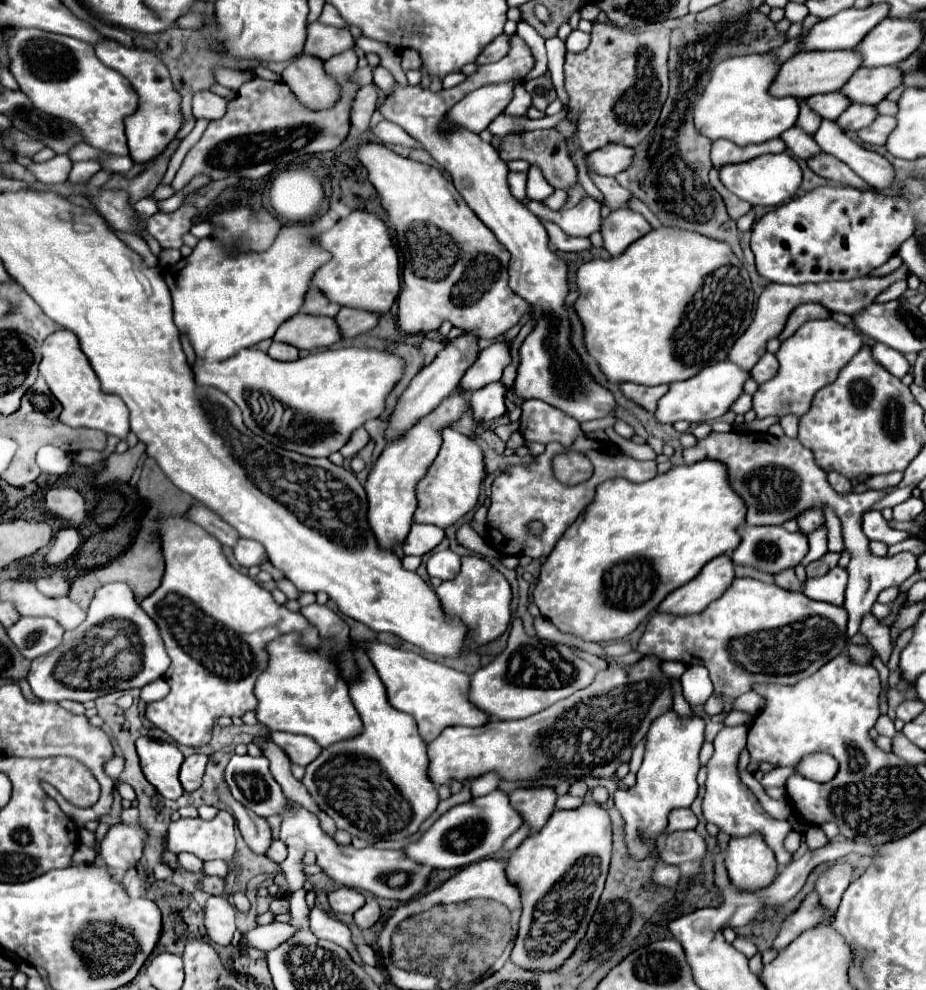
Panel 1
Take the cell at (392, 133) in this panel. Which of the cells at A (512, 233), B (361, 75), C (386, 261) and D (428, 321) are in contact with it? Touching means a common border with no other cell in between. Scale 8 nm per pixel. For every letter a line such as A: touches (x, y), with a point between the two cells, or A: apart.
A: touches (405, 131)
B: apart
C: apart
D: touches (382, 143)

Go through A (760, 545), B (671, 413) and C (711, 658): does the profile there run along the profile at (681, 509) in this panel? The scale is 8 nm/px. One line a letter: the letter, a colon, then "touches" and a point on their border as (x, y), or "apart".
A: touches (740, 538)
B: apart
C: touches (649, 616)

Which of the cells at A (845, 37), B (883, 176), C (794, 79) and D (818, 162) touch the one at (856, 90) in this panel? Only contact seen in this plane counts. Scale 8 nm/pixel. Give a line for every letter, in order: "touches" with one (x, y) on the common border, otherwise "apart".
A: apart
B: apart
C: touches (850, 78)
D: apart

